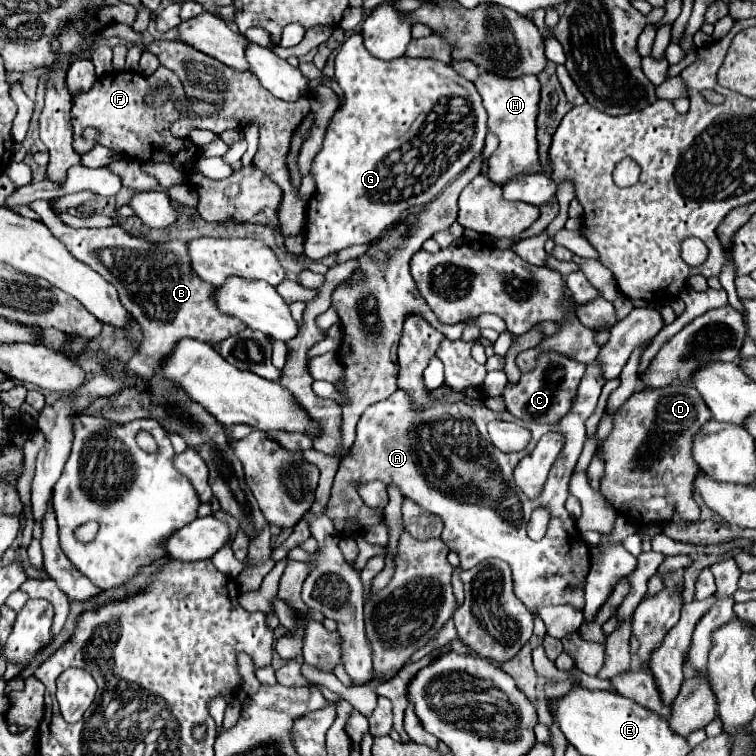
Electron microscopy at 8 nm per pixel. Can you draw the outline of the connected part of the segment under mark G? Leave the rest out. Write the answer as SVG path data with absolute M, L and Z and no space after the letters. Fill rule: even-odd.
M354 33L336 55L336 81L346 95L346 105L336 111L324 147L314 157L316 193L306 207L306 257L312 261L350 245L374 243L404 211L432 201L458 177L482 151L486 139L486 111L476 87L442 61L412 57L380 61L366 51L362 35Z

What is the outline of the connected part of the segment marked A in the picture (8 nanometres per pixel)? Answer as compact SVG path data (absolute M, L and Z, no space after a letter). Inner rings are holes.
M594 359L586 365L586 375L580 383L572 411L560 419L558 425L522 423L508 411L496 413L484 405L440 403L438 397L448 391L446 385L432 391L432 397L436 399L434 407L428 411L412 411L408 395L404 395L404 391L396 391L386 401L370 405L358 421L352 453L348 459L340 461L338 473L334 477L332 499L328 503L326 515L332 519L332 523L336 523L336 531L342 535L352 535L354 531L358 533L360 527L348 527L348 523L344 523L348 515L356 515L356 511L362 507L362 499L358 497L352 483L368 483L376 479L384 481L386 485L392 483L402 491L402 495L410 497L426 511L442 517L442 539L450 549L458 551L462 571L476 567L488 557L496 557L512 567L514 595L526 607L572 605L574 609L582 611L584 585L590 571L590 545L580 537L578 531L574 537L574 519L564 509L564 501L568 497L568 475L572 475L586 439L584 421L594 413L604 383L606 377L602 373L600 361ZM494 419L524 425L532 433L530 445L516 453L504 453L496 449L486 433L488 421ZM550 431L558 431L564 437L564 447L548 473L540 497L528 499L514 485L512 471L524 453L534 448L536 441ZM536 507L548 507L552 515L548 533L540 541L532 541L526 533L526 523Z

